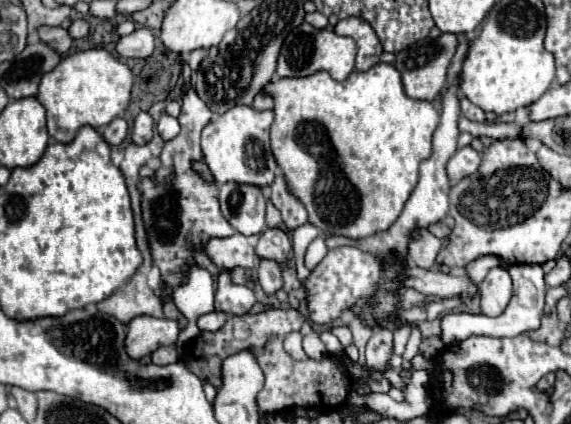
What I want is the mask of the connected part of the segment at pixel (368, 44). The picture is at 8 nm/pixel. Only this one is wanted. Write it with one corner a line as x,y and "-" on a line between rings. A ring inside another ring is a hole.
363,17
341,19
335,25
335,33
337,35
347,35
347,37
355,39
355,43
359,47
357,63
355,63
357,71
367,71
367,69
371,69
373,65
379,63
379,57
383,53
381,41
377,39
373,27

